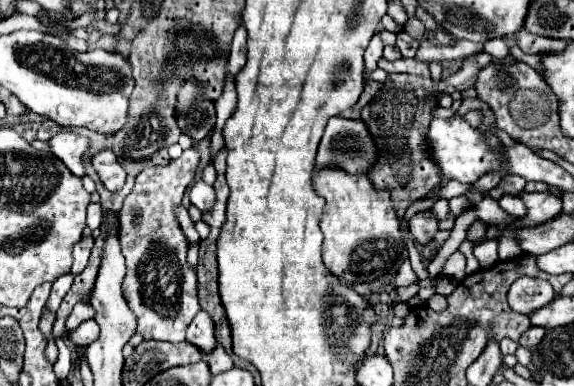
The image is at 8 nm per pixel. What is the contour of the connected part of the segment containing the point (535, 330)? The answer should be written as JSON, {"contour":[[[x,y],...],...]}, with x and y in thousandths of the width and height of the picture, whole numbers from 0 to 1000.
{"contour":[[[923,847],[913,868],[909,868],[909,878],[902,883],[909,899],[934,899],[937,889],[941,889],[941,878],[948,873],[948,863],[951,863],[951,852],[944,852],[944,847]]]}

